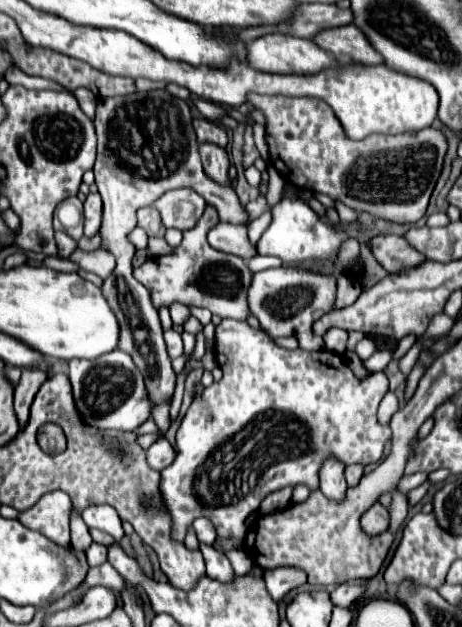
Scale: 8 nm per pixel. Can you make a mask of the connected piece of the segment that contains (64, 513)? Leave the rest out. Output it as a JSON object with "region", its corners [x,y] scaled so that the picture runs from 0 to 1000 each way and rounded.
{"region":[[[136,783],[97,786],[71,809],[45,815],[37,831],[58,844],[89,847],[102,860],[132,872],[154,872],[149,866],[149,825],[154,796]]]}

